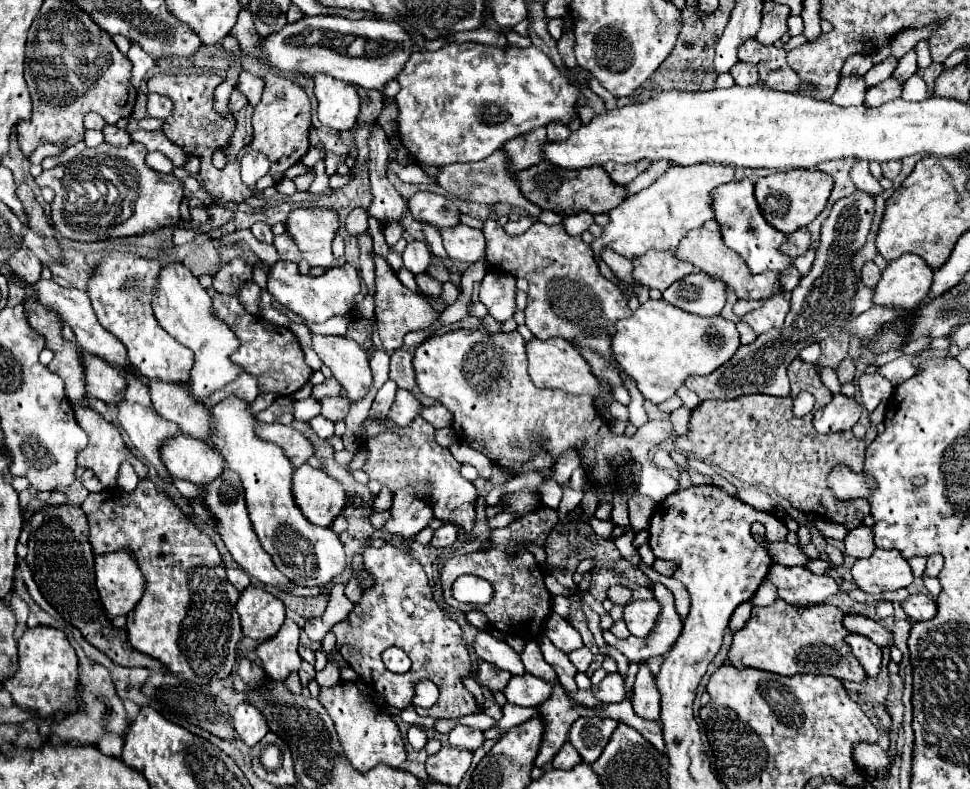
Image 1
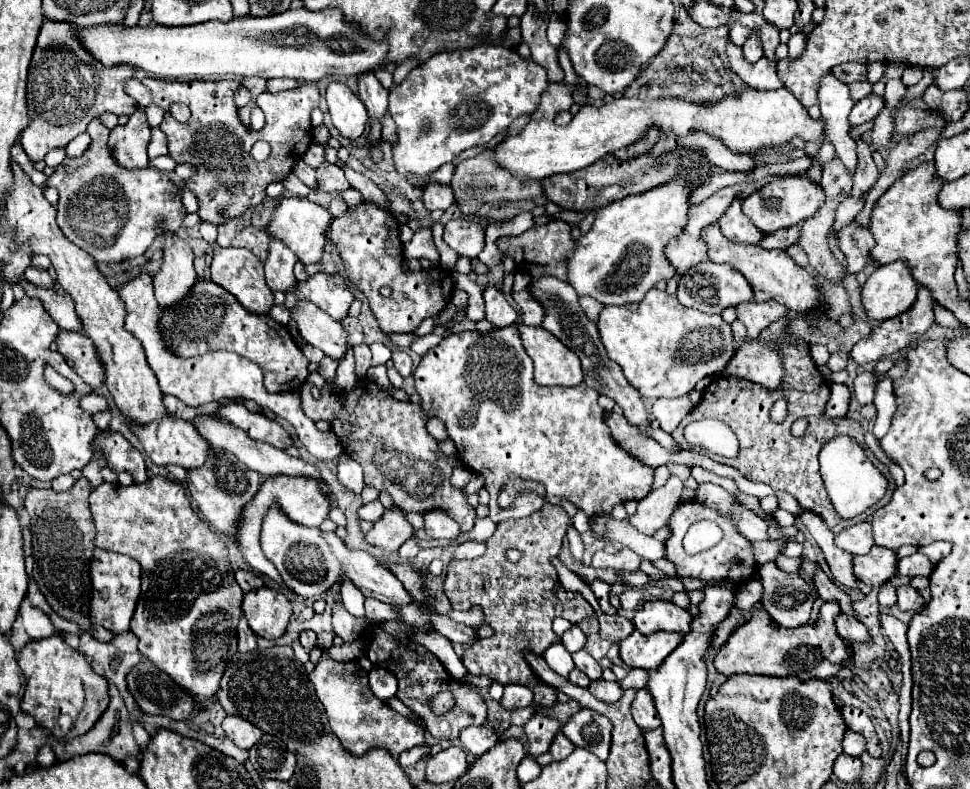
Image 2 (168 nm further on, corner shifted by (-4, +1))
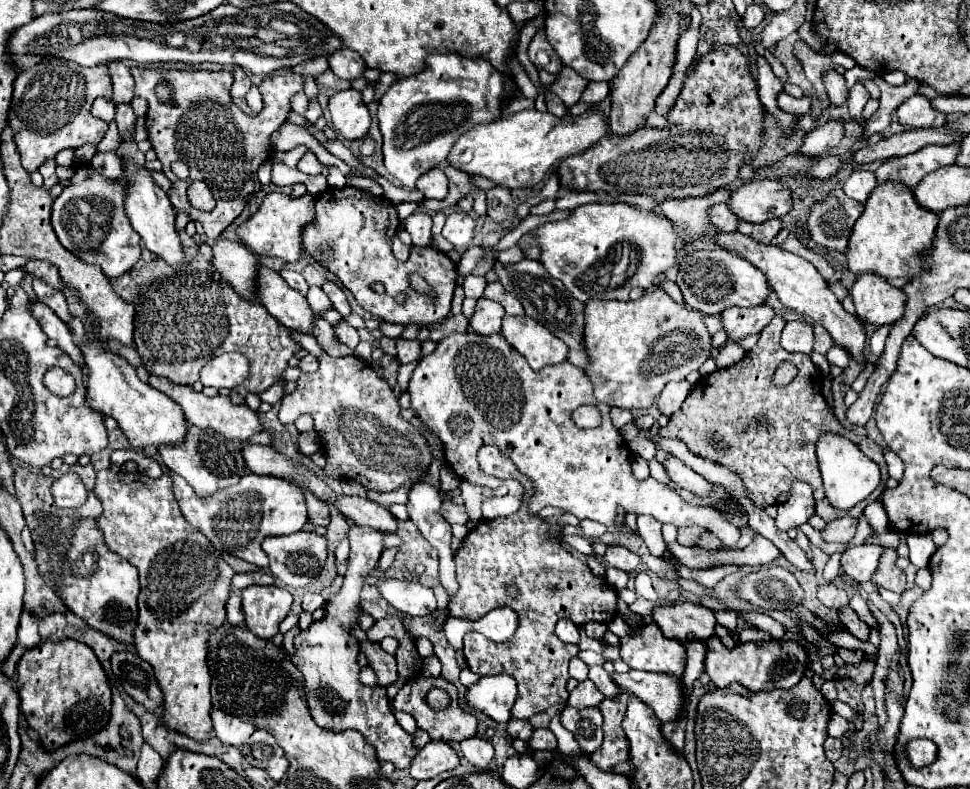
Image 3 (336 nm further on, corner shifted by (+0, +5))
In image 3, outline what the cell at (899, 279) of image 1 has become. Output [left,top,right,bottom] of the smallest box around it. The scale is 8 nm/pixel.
[850,274,906,324]

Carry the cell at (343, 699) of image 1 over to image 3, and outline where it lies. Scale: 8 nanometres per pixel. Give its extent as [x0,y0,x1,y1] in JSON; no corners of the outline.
[292,526,418,768]

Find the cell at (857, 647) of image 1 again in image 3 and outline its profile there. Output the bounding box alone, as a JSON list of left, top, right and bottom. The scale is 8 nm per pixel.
[818,584,848,610]

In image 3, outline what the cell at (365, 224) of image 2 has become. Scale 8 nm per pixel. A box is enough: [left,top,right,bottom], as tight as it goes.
[304,186,458,326]

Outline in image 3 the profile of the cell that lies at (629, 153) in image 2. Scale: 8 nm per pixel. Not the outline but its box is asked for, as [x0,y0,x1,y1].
[610,8,680,136]

